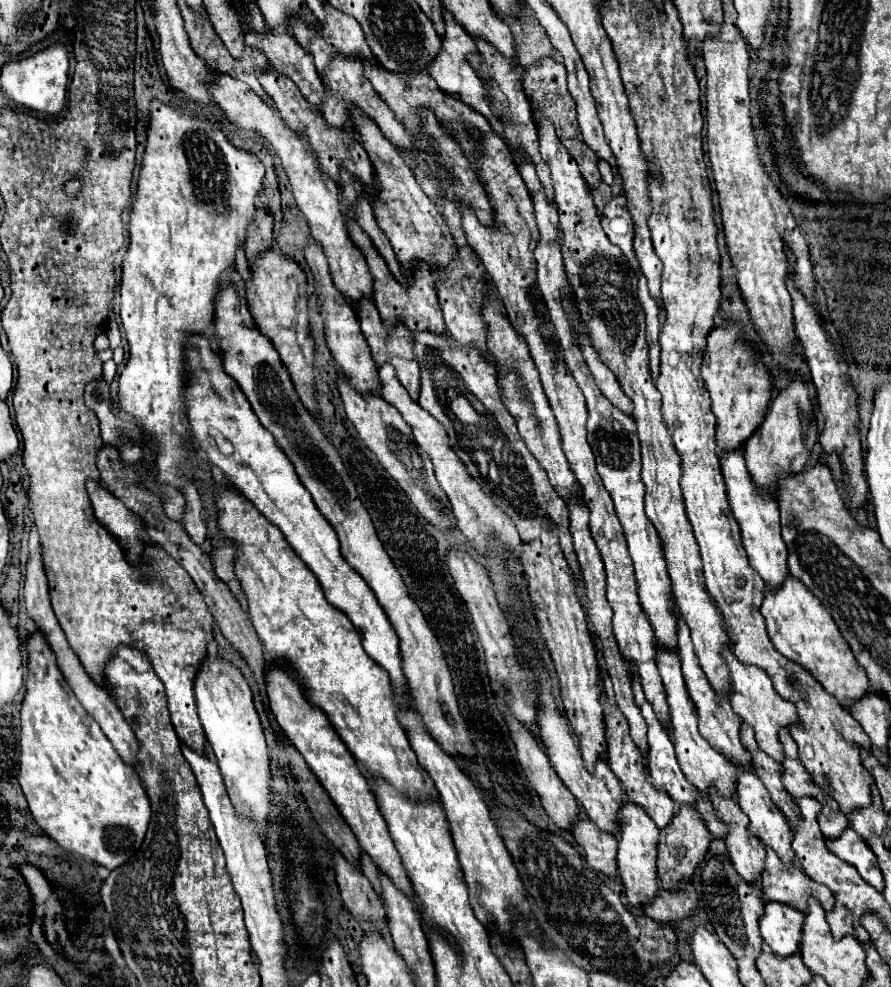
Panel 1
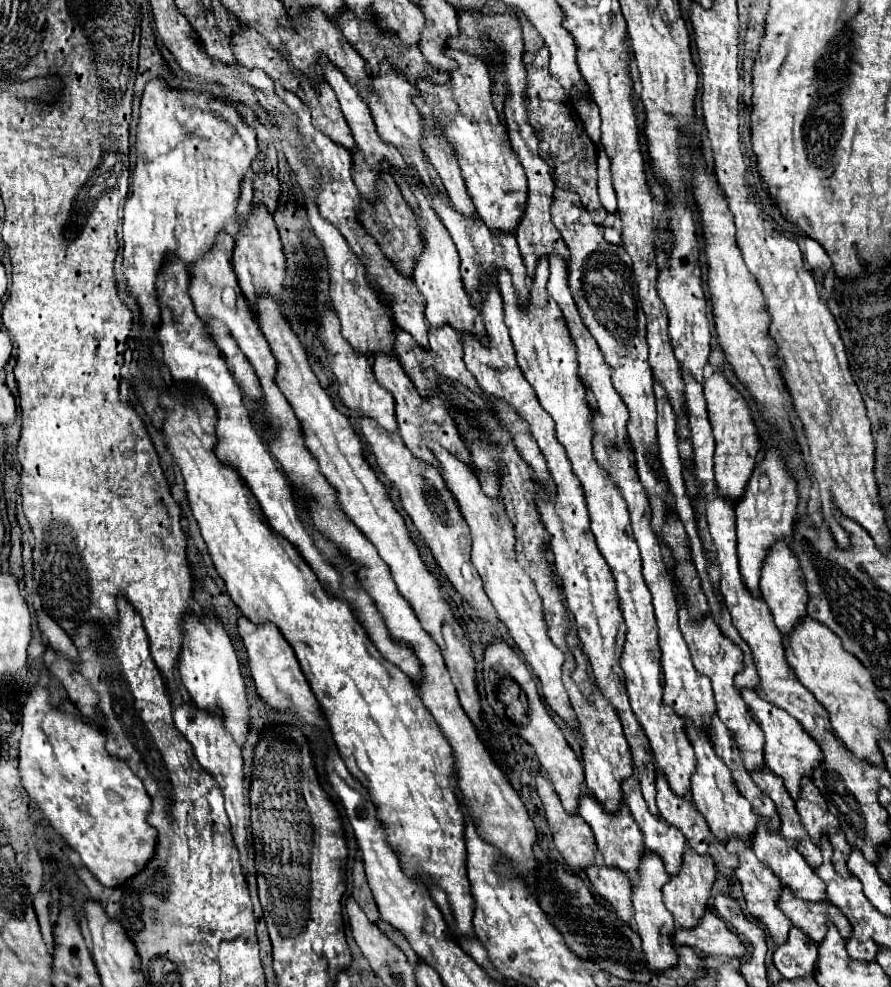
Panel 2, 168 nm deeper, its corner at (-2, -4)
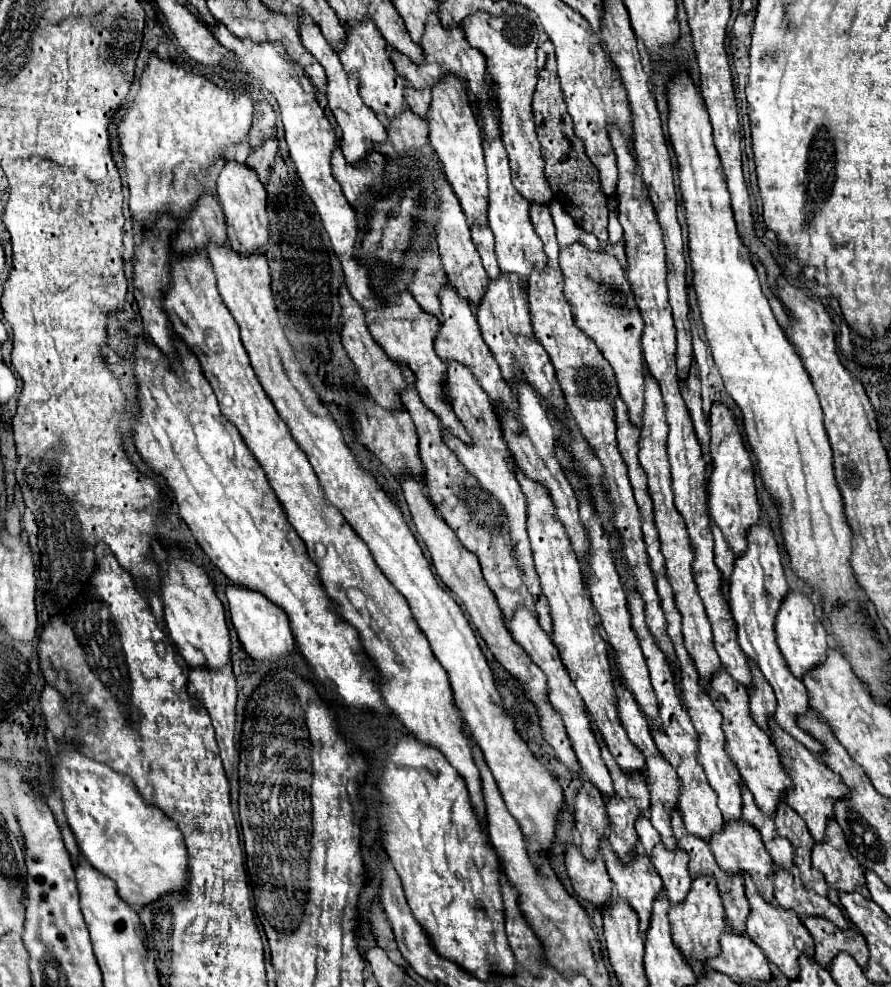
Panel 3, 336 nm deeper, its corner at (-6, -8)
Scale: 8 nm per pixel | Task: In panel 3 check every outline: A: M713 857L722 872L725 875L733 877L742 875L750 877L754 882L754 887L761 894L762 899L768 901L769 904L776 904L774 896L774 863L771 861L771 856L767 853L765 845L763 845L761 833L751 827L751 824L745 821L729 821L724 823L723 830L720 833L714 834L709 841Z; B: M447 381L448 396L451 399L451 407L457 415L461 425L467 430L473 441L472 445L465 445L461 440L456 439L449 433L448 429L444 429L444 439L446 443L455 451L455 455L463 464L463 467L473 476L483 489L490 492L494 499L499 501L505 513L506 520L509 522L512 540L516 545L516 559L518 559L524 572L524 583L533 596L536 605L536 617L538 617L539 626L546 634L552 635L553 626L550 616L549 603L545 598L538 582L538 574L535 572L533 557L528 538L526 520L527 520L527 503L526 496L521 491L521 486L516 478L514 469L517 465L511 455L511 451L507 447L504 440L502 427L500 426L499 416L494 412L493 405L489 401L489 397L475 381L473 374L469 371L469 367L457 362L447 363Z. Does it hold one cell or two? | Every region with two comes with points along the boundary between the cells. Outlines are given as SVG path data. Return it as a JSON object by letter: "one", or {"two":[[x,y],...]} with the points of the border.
{"A":"one","B":"one"}

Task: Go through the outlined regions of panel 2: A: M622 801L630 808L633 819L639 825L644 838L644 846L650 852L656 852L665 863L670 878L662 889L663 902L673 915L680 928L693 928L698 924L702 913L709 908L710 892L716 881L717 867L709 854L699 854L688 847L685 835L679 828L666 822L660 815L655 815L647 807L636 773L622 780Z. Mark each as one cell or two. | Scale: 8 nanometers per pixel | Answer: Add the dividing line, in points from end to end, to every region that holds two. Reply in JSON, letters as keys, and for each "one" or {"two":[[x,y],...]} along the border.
{"A":{"two":[[688,847],[682,853],[678,871],[670,875]]}}

